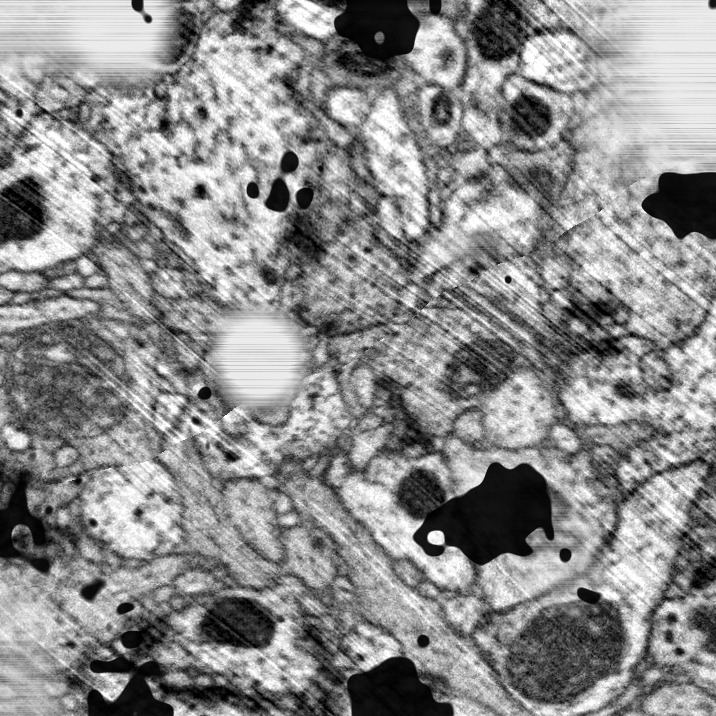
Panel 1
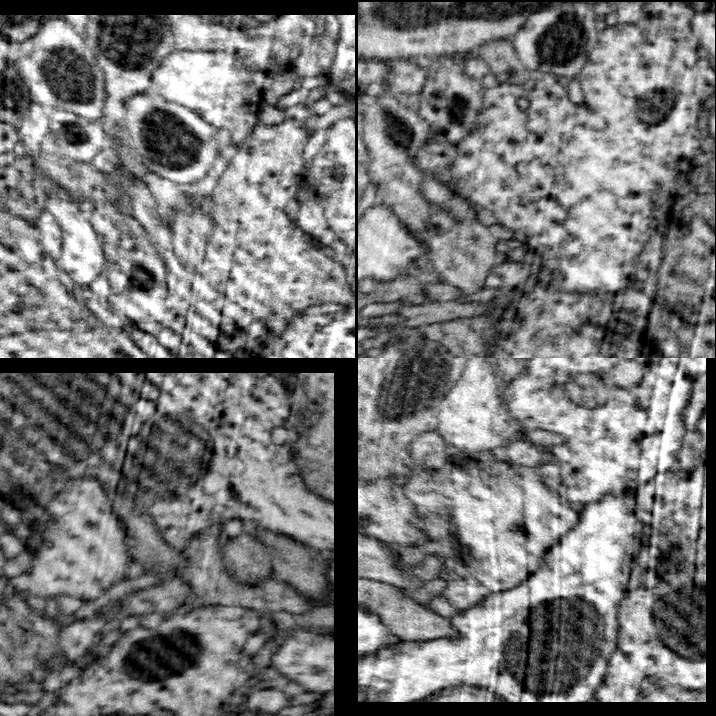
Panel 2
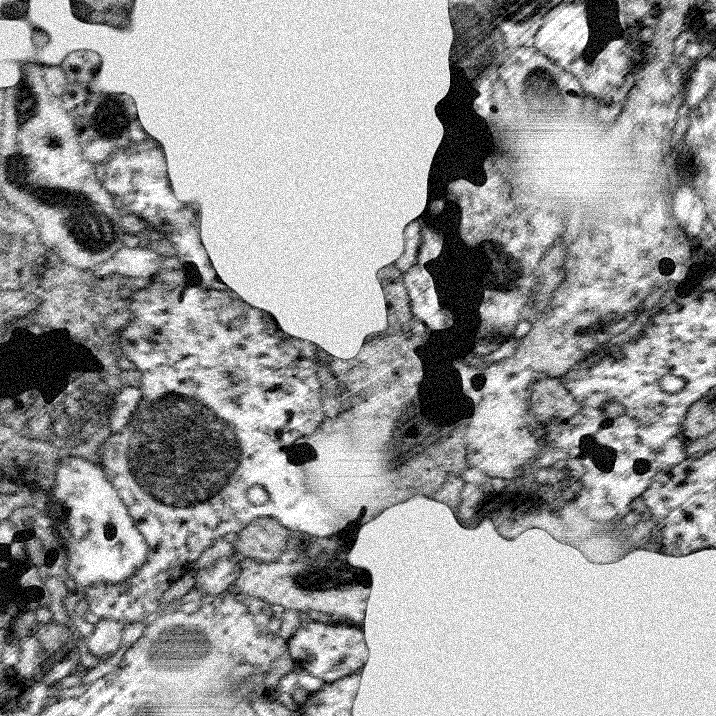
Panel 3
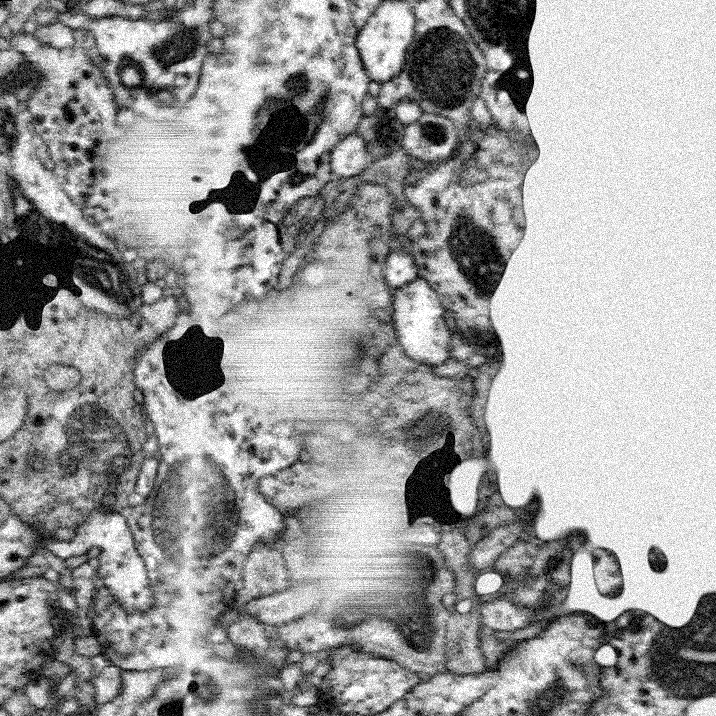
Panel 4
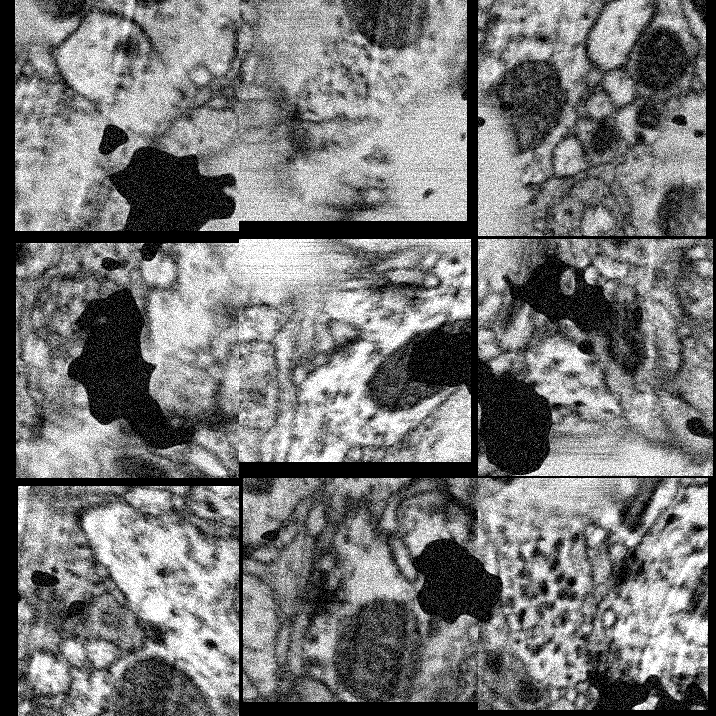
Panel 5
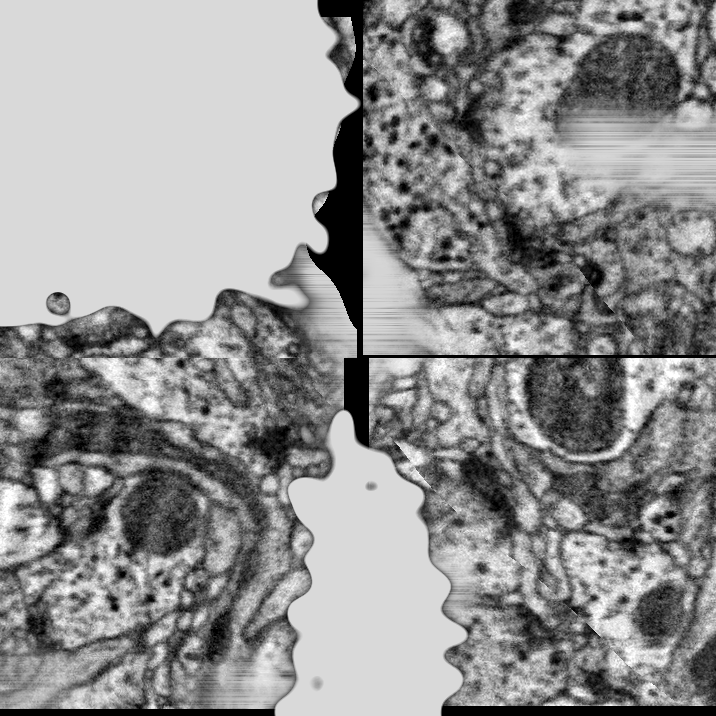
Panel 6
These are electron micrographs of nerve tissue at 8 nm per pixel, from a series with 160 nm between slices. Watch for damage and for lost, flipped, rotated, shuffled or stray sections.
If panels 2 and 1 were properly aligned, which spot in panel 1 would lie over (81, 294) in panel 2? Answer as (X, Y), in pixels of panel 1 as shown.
(417, 290)

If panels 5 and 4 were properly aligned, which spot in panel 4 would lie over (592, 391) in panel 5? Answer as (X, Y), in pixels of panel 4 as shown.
(384, 671)

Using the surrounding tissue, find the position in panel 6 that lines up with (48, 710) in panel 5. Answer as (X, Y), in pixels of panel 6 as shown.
(49, 533)

